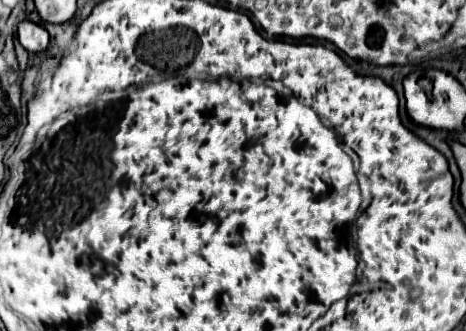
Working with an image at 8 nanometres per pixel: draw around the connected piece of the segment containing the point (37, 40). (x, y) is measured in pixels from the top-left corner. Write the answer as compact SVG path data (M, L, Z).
M20 21L16 35L18 35L20 45L30 53L38 53L38 51L44 51L48 47L48 31L38 23Z

